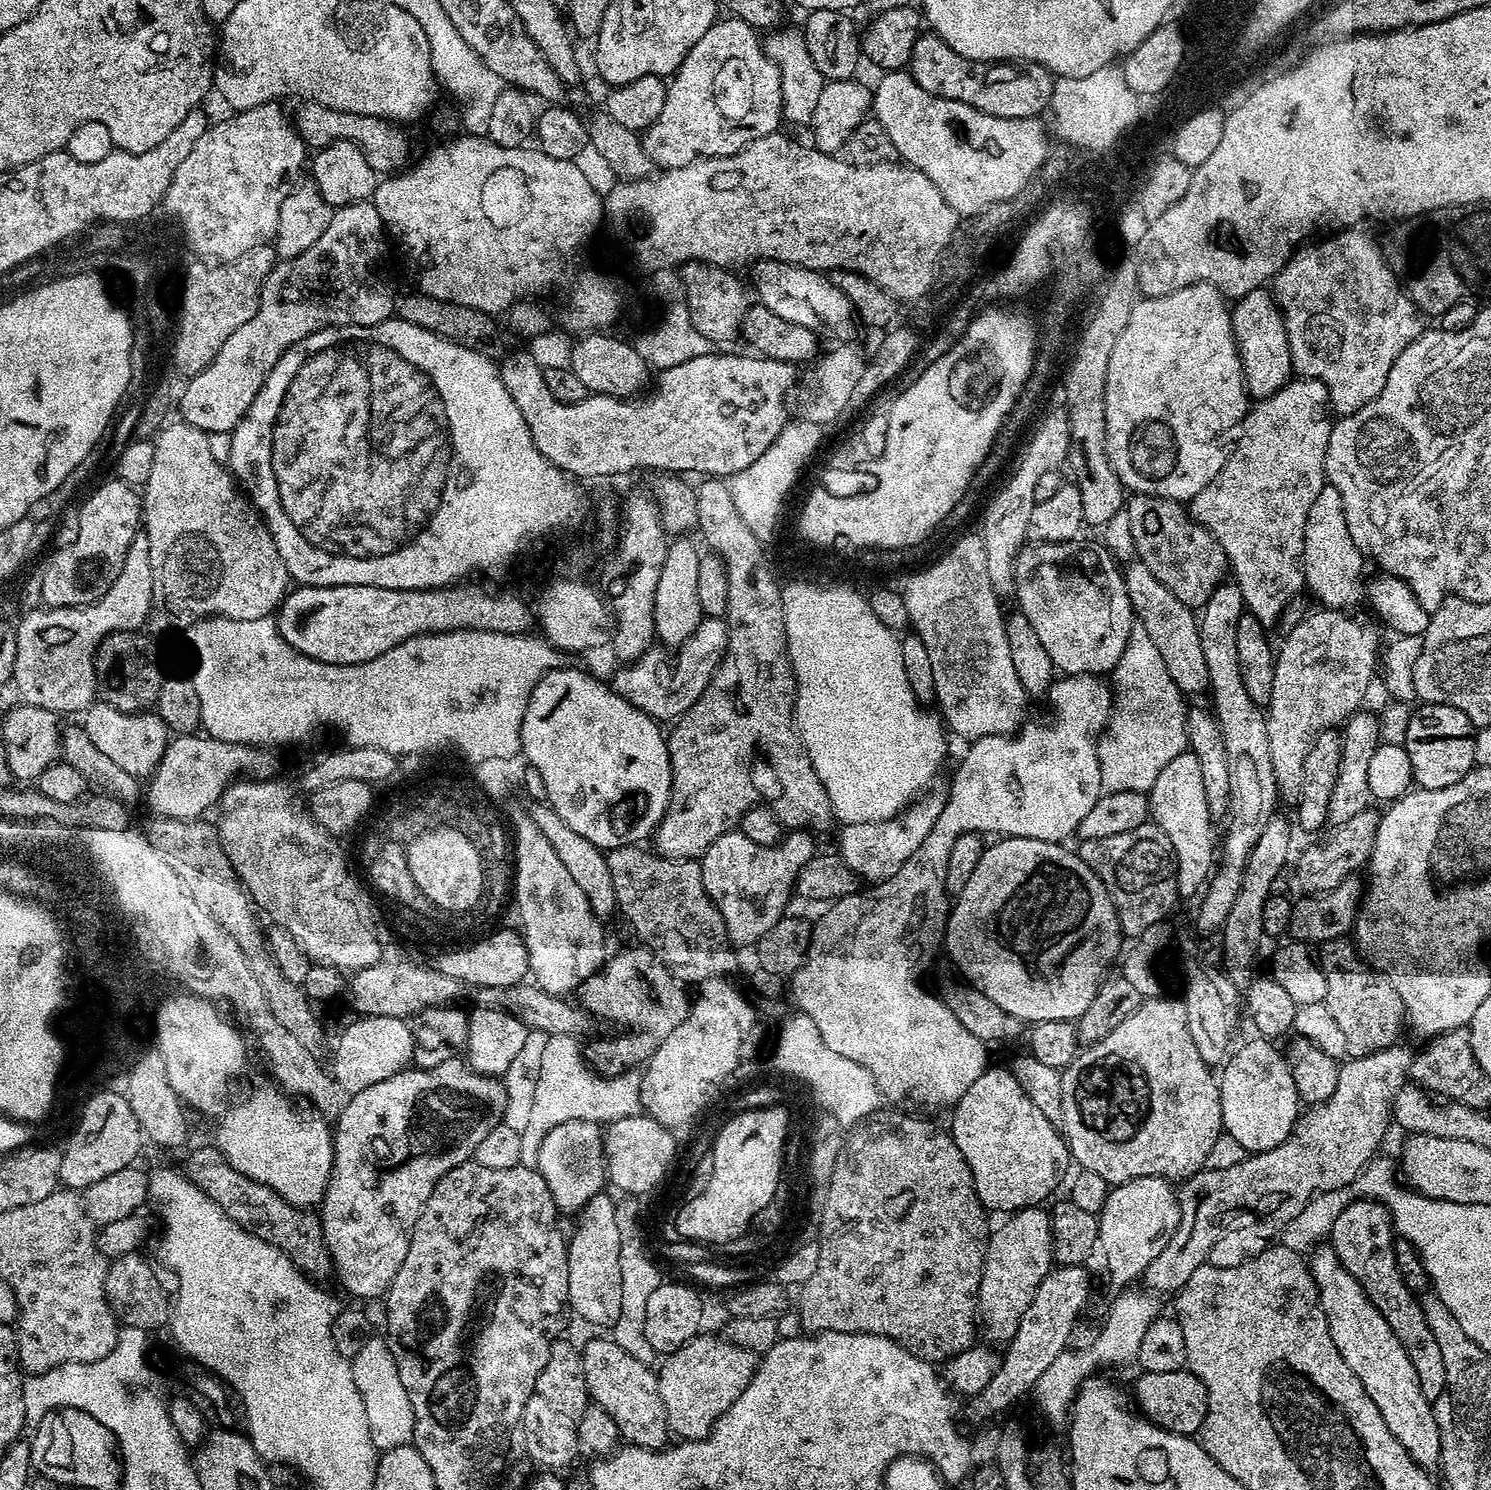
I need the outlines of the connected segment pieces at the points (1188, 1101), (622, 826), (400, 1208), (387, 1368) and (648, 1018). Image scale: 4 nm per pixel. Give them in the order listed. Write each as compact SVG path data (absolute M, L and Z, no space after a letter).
M1145 999L1140 1008L1134 1010L1134 1014L1130 1014L1130 1018L1126 1018L1126 1022L1122 1022L1122 1026L1114 1026L1114 1030L1110 1030L1110 1034L1106 1034L1106 1038L1102 1038L1096 1044L1087 1045L1076 1059L1071 1060L1067 1068L1060 1073L1062 1078L1062 1118L1058 1128L1063 1135L1064 1143L1068 1146L1071 1159L1075 1163L1077 1160L1083 1171L1102 1174L1102 1178L1106 1178L1109 1186L1128 1183L1132 1179L1143 1176L1160 1176L1169 1182L1183 1182L1204 1168L1206 1156L1210 1154L1210 1150L1213 1149L1214 1142L1220 1137L1221 1132L1225 1131L1222 1101L1220 1101L1220 1085L1217 1077L1215 1075L1212 1077L1213 1069L1202 1060L1197 1047L1194 1046L1186 1022L1183 999L1164 999Z
M561 666L552 669L534 686L528 699L526 714L522 718L520 752L528 759L527 763L530 767L538 770L538 774L542 774L542 782L546 782L547 803L551 804L553 810L560 815L562 822L566 822L566 826L570 826L570 830L582 834L582 838L594 842L594 846L601 850L639 845L644 842L640 840L646 839L647 836L649 839L655 833L656 827L660 825L660 820L668 808L668 801L672 798L672 763L665 733L663 731L660 733L661 725L657 721L647 716L640 708L635 708L629 700L620 696L615 688L609 686L605 681L604 685L602 681L595 680L590 673L583 672L580 668L572 667Z
M453 1058L442 1062L442 1066L433 1068L409 1067L400 1071L392 1077L386 1077L382 1082L377 1082L374 1086L369 1086L361 1093L348 1096L344 1101L344 1109L340 1112L340 1117L334 1122L334 1135L332 1138L332 1173L328 1179L328 1185L324 1187L324 1199L318 1205L318 1219L320 1228L324 1231L324 1245L328 1247L328 1254L332 1259L335 1279L340 1279L340 1284L352 1296L361 1296L364 1300L372 1300L375 1296L383 1297L388 1291L390 1282L394 1282L394 1274L398 1274L398 1266L406 1258L406 1250L410 1250L410 1238L416 1225L416 1220L420 1216L420 1210L424 1207L434 1186L454 1166L467 1164L476 1155L478 1142L486 1138L486 1134L495 1124L501 1123L504 1118L504 1106L506 1104L506 1094L503 1083L497 1077L483 1076L481 1072L473 1072L463 1059Z
M372 1334L362 1350L350 1360L354 1386L362 1398L362 1406L366 1406L366 1422L370 1430L372 1445L377 1450L412 1444L414 1430L414 1410L410 1406L410 1398L406 1394L406 1386L402 1386L402 1378L398 1378L398 1366L387 1339Z
M643 946L628 948L620 952L616 957L609 959L603 969L596 973L591 980L584 981L578 989L578 997L592 1012L601 1012L604 1016L613 1016L620 1024L626 1024L627 1029L642 1032L646 1037L646 1049L652 1050L661 1044L668 1032L674 1030L676 1024L682 1022L687 1016L690 1000L687 995L668 994L662 1000L652 1000L650 996L644 996L646 990L642 984L648 986L648 990L654 990L648 974L644 974L642 968L638 968L644 962L658 962L656 957Z

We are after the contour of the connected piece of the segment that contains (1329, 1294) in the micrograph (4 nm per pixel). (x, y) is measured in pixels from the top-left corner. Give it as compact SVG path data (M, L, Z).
M1316 1246L1311 1252L1312 1277L1330 1326L1330 1336L1334 1338L1334 1346L1338 1346L1338 1354L1342 1354L1342 1358L1346 1358L1346 1366L1358 1374L1362 1390L1370 1394L1370 1402L1378 1406L1382 1422L1386 1422L1386 1426L1390 1426L1390 1434L1394 1434L1394 1438L1406 1446L1410 1458L1414 1458L1414 1462L1425 1470L1435 1469L1440 1462L1440 1431L1436 1409L1433 1401L1422 1394L1418 1370L1414 1370L1410 1354L1406 1354L1396 1332L1390 1330L1386 1318L1382 1318L1382 1314L1372 1305L1354 1274L1342 1266L1333 1248Z

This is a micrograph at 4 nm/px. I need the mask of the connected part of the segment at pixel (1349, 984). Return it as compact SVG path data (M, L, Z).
M1328 942L1323 945L1324 953L1319 953L1320 969L1326 974L1326 998L1323 1004L1328 1007L1334 1022L1342 1029L1346 1038L1348 1056L1359 1058L1380 1052L1383 1048L1393 1047L1400 1036L1400 1027L1405 1027L1404 1003L1398 998L1398 990L1388 980L1388 977L1377 972L1371 964L1365 962L1351 947L1343 948L1340 942Z

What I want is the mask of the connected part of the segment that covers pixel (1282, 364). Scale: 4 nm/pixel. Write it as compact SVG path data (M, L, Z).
M1267 287L1250 290L1245 296L1239 297L1231 305L1232 329L1236 344L1240 347L1240 361L1244 371L1244 385L1248 388L1249 397L1259 402L1268 396L1273 396L1282 386L1288 383L1293 375L1292 359L1290 358L1290 342L1288 331L1284 325L1284 316L1280 313L1280 305L1276 303L1276 297L1272 295Z

